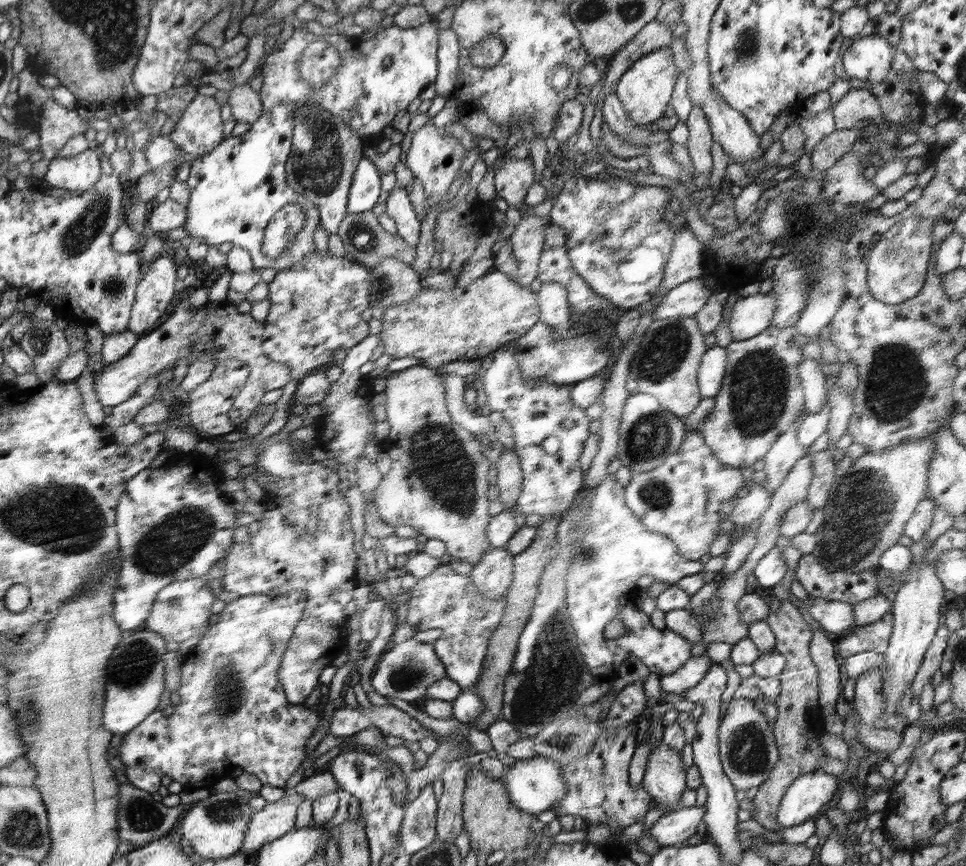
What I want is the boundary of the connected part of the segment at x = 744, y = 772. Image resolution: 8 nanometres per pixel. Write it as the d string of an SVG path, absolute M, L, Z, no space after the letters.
M747 698L731 699L718 728L719 755L724 774L736 790L748 790L760 786L772 772L779 759L772 728L766 716L757 709L754 700Z

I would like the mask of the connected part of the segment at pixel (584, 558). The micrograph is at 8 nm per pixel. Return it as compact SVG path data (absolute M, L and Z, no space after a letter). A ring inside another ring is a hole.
M608 475L596 488L590 505L586 507L582 502L575 504L574 508L568 510L566 515L562 517L557 528L559 547L572 554L566 576L566 604L569 606L570 622L575 630L578 650L585 658L590 674L595 676L597 680L615 680L619 676L618 669L625 658L630 655L641 660L651 672L660 676L676 672L691 657L692 643L690 641L669 627L664 629L654 627L650 617L637 609L636 602L639 590L636 582L642 576L653 576L655 580L674 585L682 578L700 573L704 564L699 560L691 561L684 558L670 539L648 531L644 524L626 507L624 494L624 486L620 486L612 475ZM616 619L624 623L625 633L615 639L610 639L604 636L604 629L611 620Z

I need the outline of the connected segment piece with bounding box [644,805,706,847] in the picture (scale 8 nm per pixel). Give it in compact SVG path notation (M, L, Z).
M694 805L664 813L650 829L645 828L644 834L650 834L663 847L685 843L687 838L697 832L698 822L702 822L705 810L705 805Z

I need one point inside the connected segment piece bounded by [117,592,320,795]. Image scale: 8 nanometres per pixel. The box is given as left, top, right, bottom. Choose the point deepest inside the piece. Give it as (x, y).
(233, 713)

